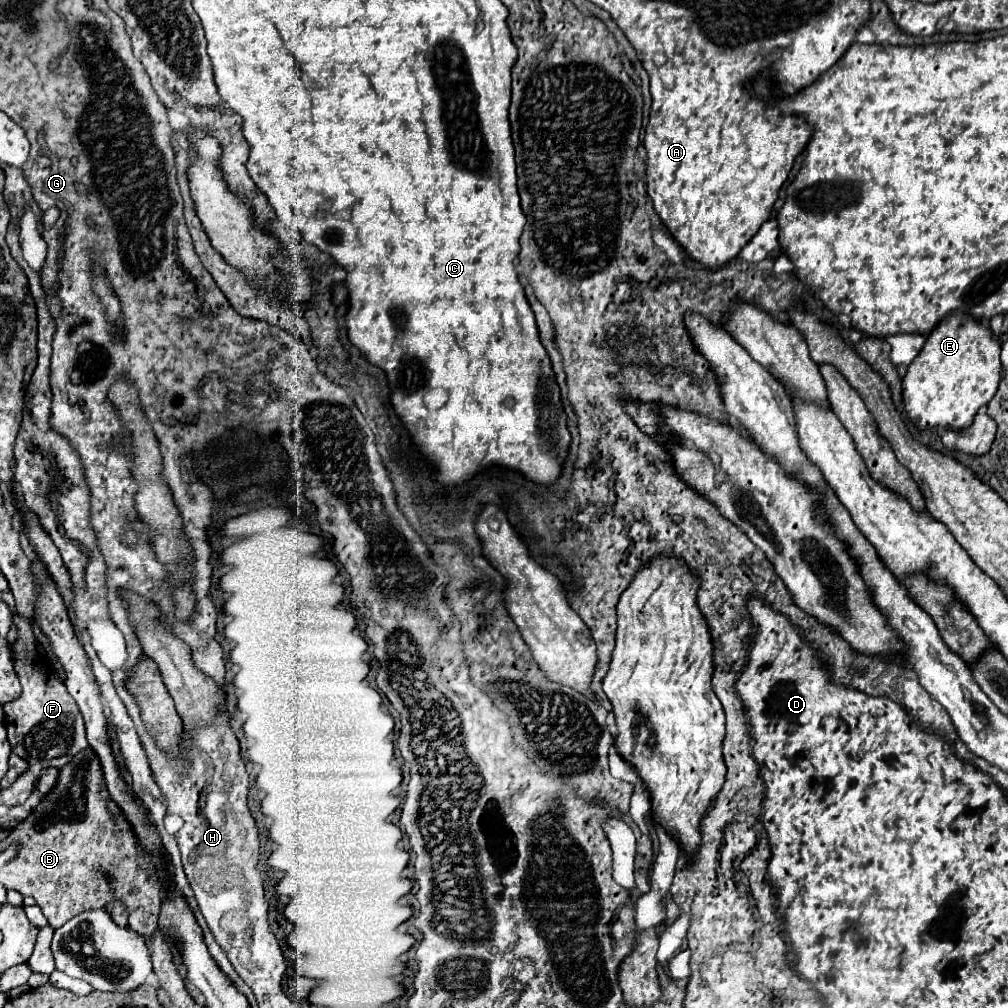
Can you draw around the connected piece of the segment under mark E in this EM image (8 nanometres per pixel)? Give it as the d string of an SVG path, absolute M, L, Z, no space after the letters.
M951 312L947 318L939 322L939 326L927 336L927 342L923 350L917 354L917 358L909 364L907 374L903 378L903 402L905 412L911 418L915 418L917 428L965 428L975 418L977 410L985 406L997 392L997 386L1001 382L1001 342L997 336L993 336L991 328L983 324L977 318L971 318L971 314L965 312Z

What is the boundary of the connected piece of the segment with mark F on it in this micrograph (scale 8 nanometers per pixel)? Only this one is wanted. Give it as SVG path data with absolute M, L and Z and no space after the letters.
M11 626L7 632L7 646L11 648L11 658L15 674L21 680L23 692L19 698L3 704L5 728L11 750L29 762L29 758L39 760L45 768L65 766L75 754L83 752L89 744L85 738L83 716L77 708L77 702L69 696L65 684L59 680L57 672L51 668L47 656L37 654L33 660L19 660L13 646L17 642L17 626Z

